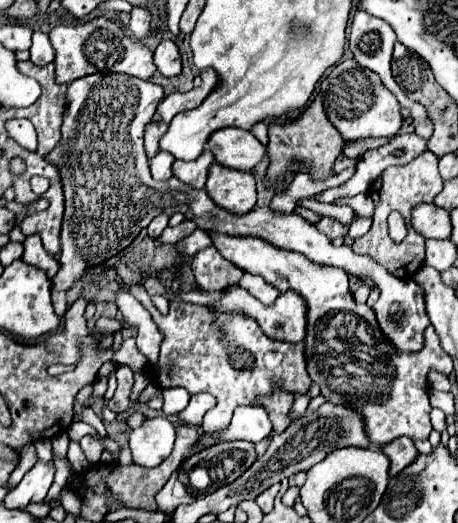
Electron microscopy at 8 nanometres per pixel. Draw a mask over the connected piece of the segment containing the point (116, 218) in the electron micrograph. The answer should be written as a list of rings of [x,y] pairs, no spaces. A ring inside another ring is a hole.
[[[91,74],[85,78],[79,78],[69,84],[65,92],[65,112],[63,112],[63,124],[61,124],[61,140],[53,152],[49,152],[47,160],[57,166],[61,182],[63,182],[63,192],[65,192],[65,212],[63,212],[63,228],[61,228],[61,270],[55,274],[53,290],[63,290],[67,292],[77,280],[83,278],[85,270],[89,266],[99,266],[107,262],[109,258],[117,256],[123,252],[135,238],[137,234],[147,228],[147,224],[159,216],[161,212],[165,214],[175,214],[181,212],[185,214],[187,220],[193,220],[197,228],[201,230],[213,230],[221,234],[231,234],[231,236],[259,236],[267,240],[269,244],[275,244],[285,250],[297,250],[315,264],[325,264],[325,266],[335,266],[343,268],[347,274],[357,274],[357,276],[369,276],[375,280],[377,288],[381,290],[381,298],[373,304],[373,312],[377,316],[377,324],[389,340],[389,344],[397,352],[419,352],[423,348],[423,332],[429,326],[429,318],[425,312],[425,298],[423,290],[411,280],[399,280],[393,274],[389,274],[381,264],[377,264],[369,256],[357,256],[349,246],[339,246],[335,248],[331,240],[319,232],[313,224],[309,224],[305,218],[297,214],[283,214],[275,212],[269,206],[255,206],[253,212],[247,212],[245,216],[233,216],[225,212],[225,208],[213,204],[213,200],[207,196],[207,192],[195,190],[179,182],[177,178],[167,180],[167,182],[157,182],[149,174],[149,158],[143,148],[143,130],[151,122],[157,104],[163,100],[163,88],[153,84],[153,82],[143,82],[139,78],[127,76],[127,74]]]

